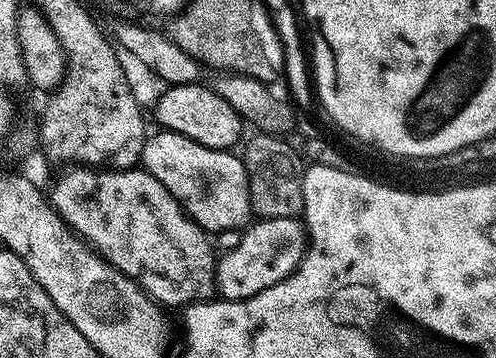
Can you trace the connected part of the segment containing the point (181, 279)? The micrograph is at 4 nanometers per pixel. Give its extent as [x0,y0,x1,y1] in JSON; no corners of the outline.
[51,166,218,308]

